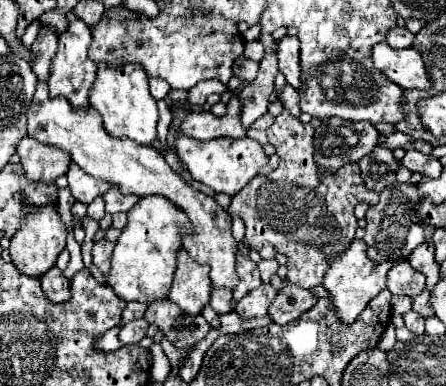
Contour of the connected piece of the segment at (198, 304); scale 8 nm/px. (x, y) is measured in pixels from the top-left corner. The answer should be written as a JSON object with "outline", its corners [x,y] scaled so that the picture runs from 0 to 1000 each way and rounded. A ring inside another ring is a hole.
{"outline":[[[406,648],[379,777],[392,782],[406,798],[406,808],[424,819],[446,819],[455,793],[469,788],[469,772],[473,772],[469,689],[442,684],[415,648]]]}

